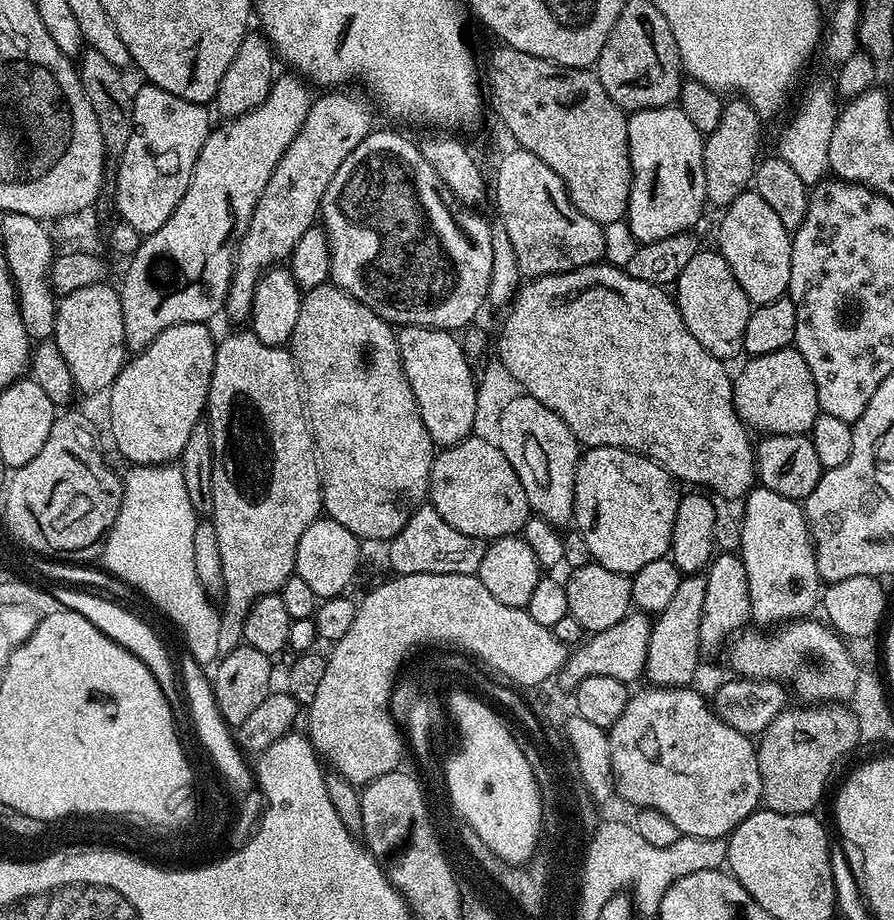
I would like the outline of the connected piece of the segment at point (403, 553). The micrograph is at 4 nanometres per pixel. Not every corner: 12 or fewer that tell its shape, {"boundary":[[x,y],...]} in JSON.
{"boundary":[[425,502],[387,545],[395,575],[477,575],[486,544]]}

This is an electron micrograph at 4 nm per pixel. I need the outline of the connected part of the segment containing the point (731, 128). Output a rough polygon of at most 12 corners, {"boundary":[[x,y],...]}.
{"boundary":[[724,105],[704,141],[707,203],[723,210],[749,191],[762,117]]}

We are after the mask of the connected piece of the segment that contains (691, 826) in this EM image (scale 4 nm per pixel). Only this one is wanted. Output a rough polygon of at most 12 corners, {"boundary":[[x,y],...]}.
{"boundary":[[695,687],[607,729],[614,792],[681,836],[762,804],[756,744]]}

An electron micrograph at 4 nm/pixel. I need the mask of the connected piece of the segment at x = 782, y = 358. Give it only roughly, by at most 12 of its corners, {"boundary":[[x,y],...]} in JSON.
{"boundary":[[795,348],[745,359],[732,404],[749,429],[798,436],[821,415]]}

